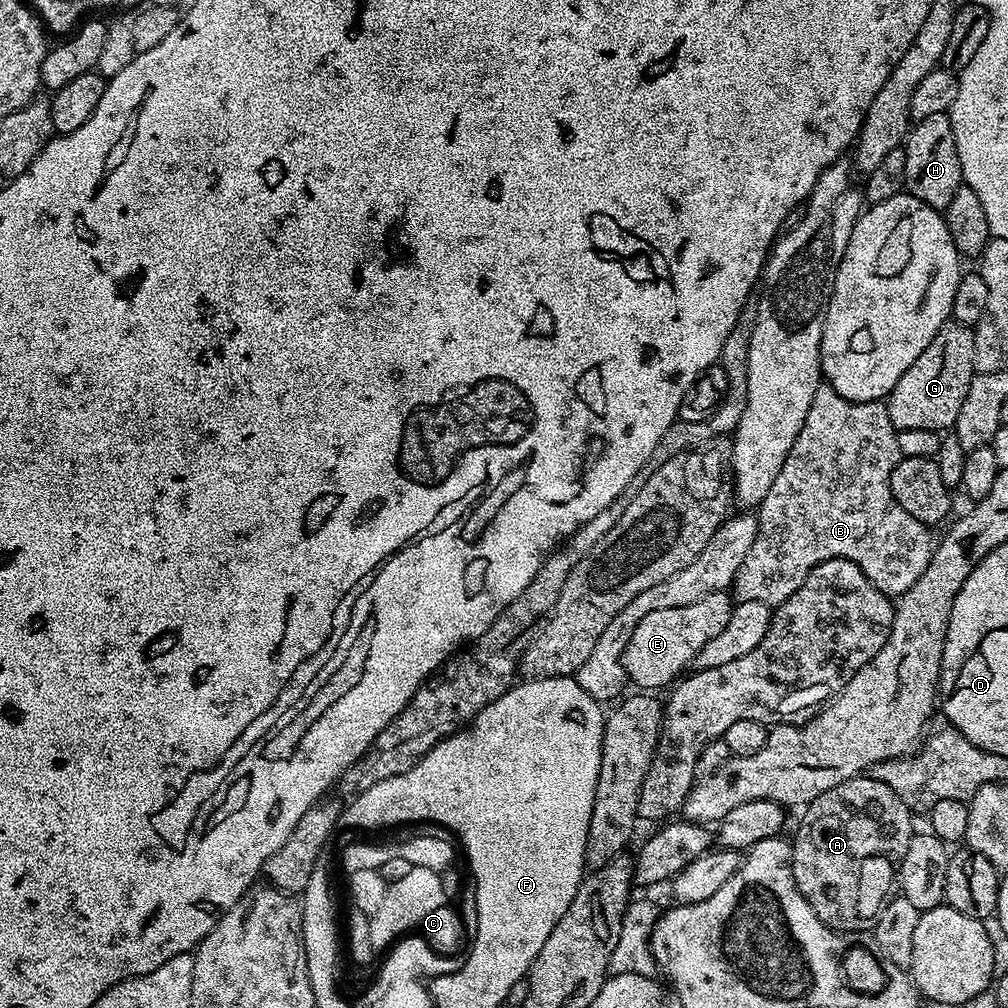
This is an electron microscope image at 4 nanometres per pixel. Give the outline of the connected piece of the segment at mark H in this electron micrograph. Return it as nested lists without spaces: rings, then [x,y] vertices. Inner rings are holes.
[[[930,114],[930,118],[915,121],[902,147],[906,154],[904,186],[908,195],[937,210],[948,208],[954,194],[958,194],[964,184],[962,166],[958,162],[958,146],[954,142],[954,130],[948,115]]]

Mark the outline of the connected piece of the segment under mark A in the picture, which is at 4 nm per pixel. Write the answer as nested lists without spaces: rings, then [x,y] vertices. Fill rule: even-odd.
[[[861,774],[842,782],[814,798],[803,809],[805,820],[801,822],[796,837],[791,837],[792,873],[794,882],[814,910],[820,921],[837,934],[860,934],[863,928],[871,929],[882,905],[889,899],[886,889],[894,884],[898,866],[906,854],[914,835],[914,813],[890,786],[871,774]]]

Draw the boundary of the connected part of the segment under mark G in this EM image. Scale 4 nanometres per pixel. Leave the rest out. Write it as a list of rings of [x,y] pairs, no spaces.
[[[949,322],[941,326],[938,334],[914,358],[914,366],[898,378],[894,390],[886,398],[890,422],[897,432],[902,430],[930,430],[943,433],[952,423],[961,419],[966,390],[970,390],[972,377],[977,375],[974,362],[975,331],[967,324]]]

